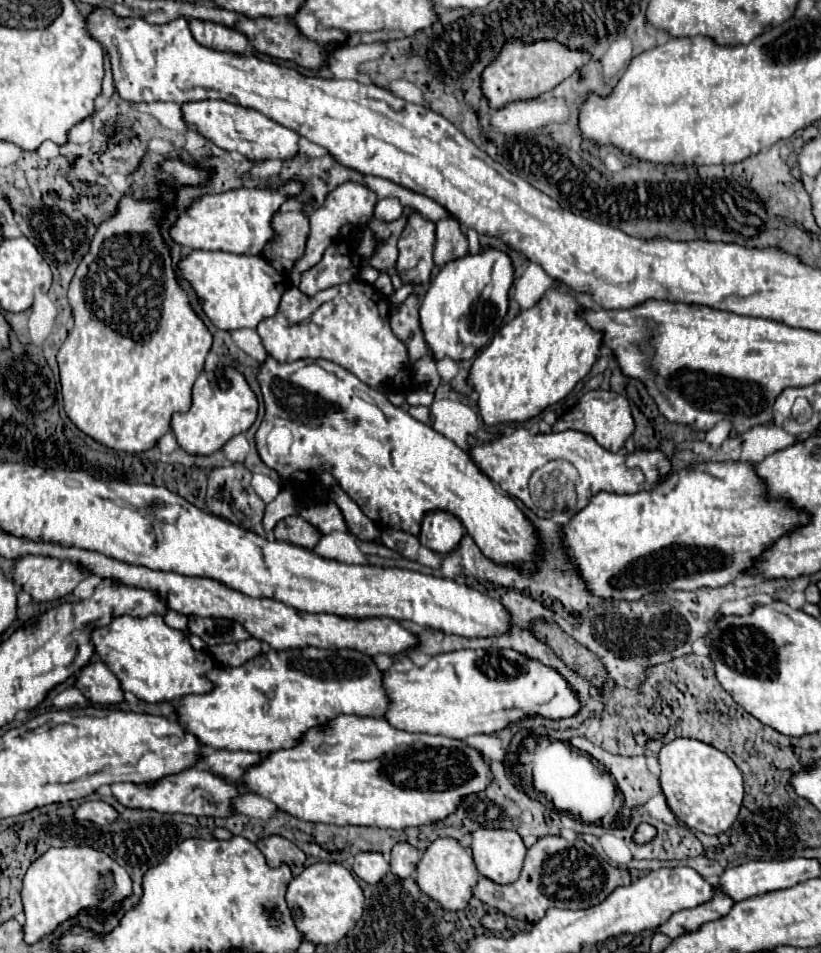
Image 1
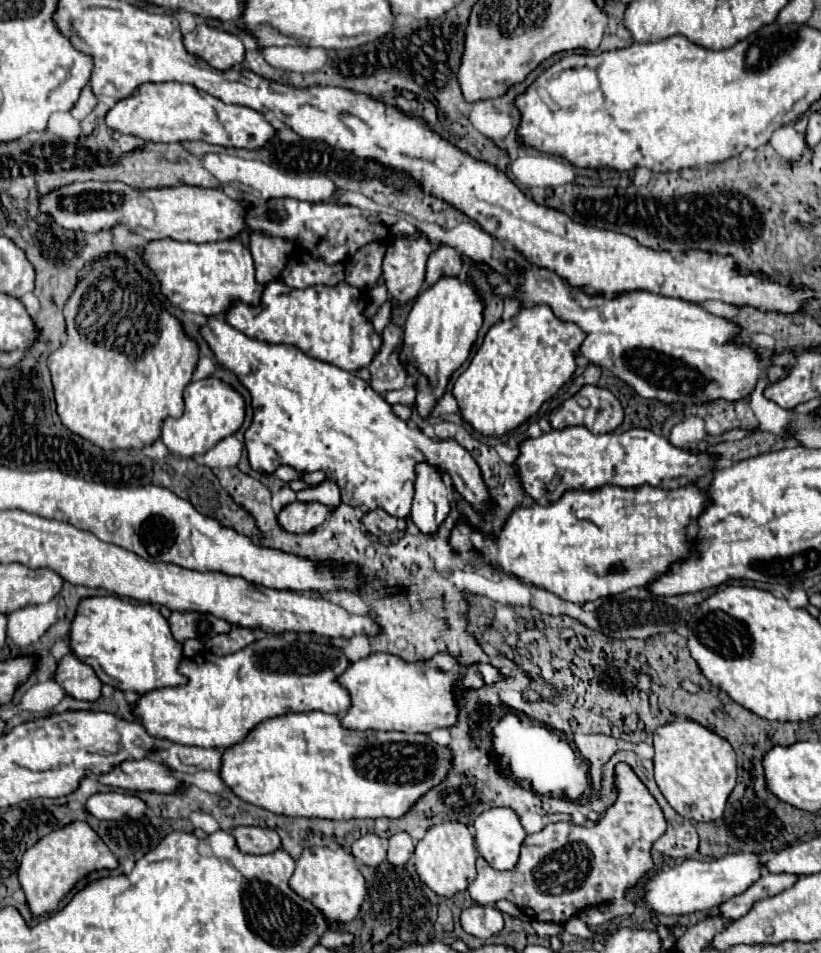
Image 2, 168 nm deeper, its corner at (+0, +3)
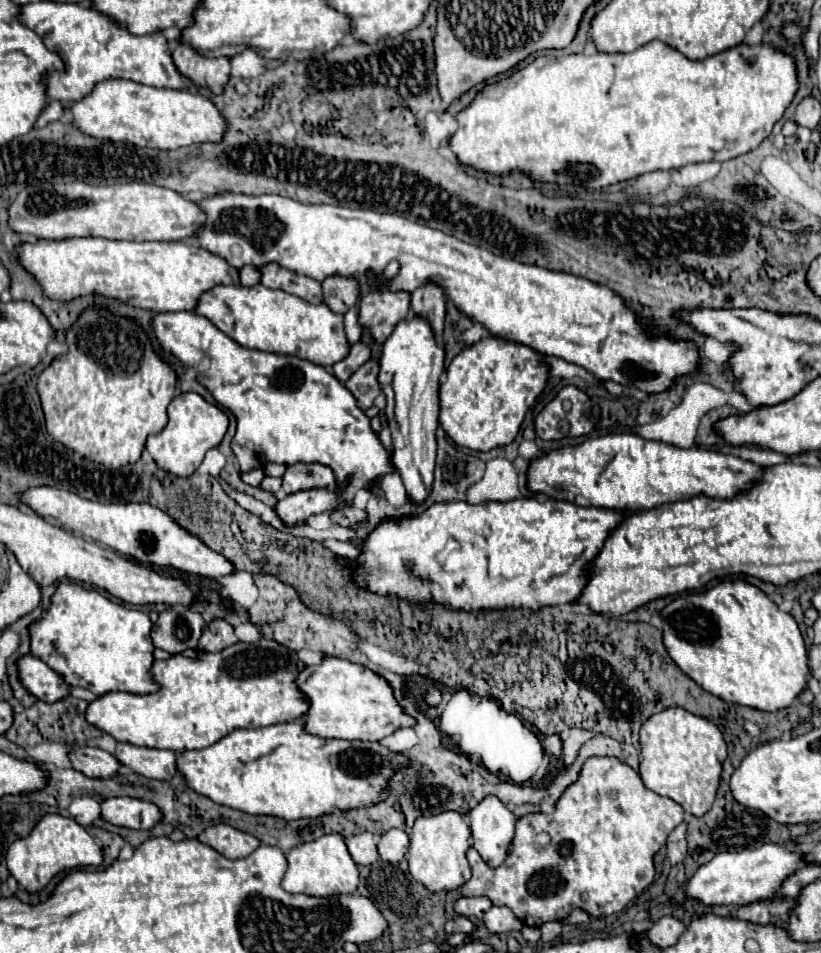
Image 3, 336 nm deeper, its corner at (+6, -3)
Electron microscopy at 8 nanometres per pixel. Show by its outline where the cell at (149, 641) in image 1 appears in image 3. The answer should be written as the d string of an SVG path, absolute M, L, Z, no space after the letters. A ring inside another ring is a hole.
M62 582L52 596L52 606L44 616L30 628L32 632L32 654L42 658L52 670L60 672L70 686L82 686L98 696L108 692L132 692L132 694L152 694L160 686L152 678L154 664L154 642L152 642L152 622L142 610L126 608L124 604L112 602L96 590L84 590L78 584Z

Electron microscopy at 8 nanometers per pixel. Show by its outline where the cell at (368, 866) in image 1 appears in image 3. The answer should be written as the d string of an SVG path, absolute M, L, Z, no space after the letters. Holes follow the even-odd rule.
M370 832L346 838L346 846L348 846L348 852L350 852L352 860L360 866L374 864L380 858L378 850L376 850L376 838Z

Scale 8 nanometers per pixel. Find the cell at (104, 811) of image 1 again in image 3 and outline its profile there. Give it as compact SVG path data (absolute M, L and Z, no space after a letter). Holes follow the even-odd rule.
M136 798L102 800L100 816L102 820L114 826L124 826L124 828L134 828L134 830L150 830L162 818L160 810L154 804L136 800Z

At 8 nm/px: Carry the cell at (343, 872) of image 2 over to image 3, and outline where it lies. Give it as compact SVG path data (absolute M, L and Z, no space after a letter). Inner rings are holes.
M330 834L292 848L292 852L288 854L288 870L282 878L282 888L286 892L302 892L316 898L354 894L358 888L358 868L348 854L344 838L338 834Z

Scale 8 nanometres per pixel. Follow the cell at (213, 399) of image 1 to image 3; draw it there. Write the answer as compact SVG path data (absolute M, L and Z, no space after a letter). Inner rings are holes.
M196 392L178 394L168 406L168 418L170 420L162 432L148 436L146 450L150 452L150 456L156 460L160 468L176 476L190 476L204 460L204 454L222 442L230 424L228 416L216 404L206 402Z

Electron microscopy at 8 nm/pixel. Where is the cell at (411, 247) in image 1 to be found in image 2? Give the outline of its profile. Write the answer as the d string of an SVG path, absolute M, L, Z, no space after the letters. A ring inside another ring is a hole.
M396 238L388 248L382 262L382 278L394 302L406 304L418 296L424 286L426 260L432 252L428 238L404 240Z

